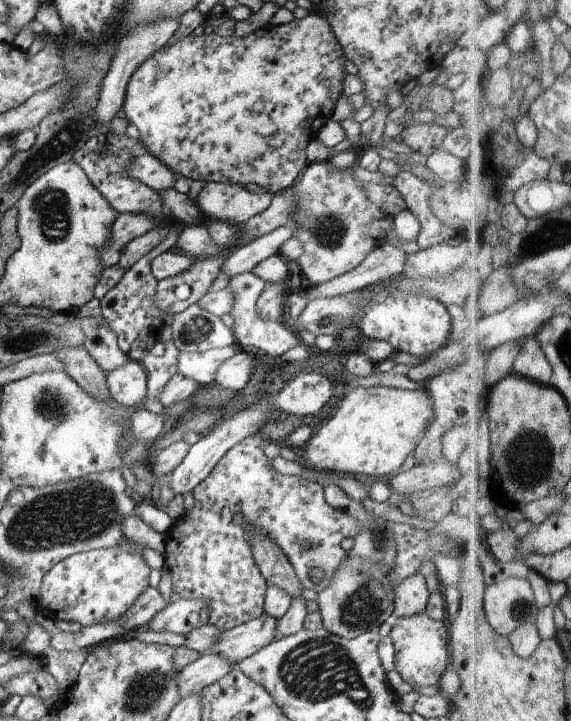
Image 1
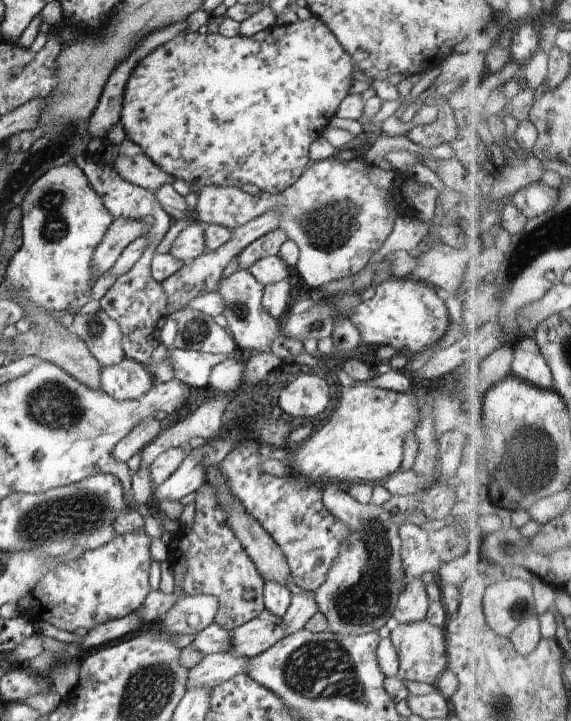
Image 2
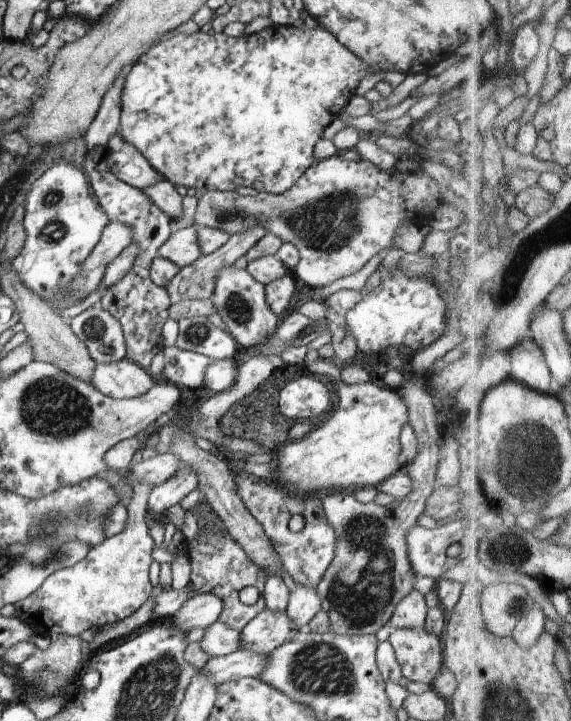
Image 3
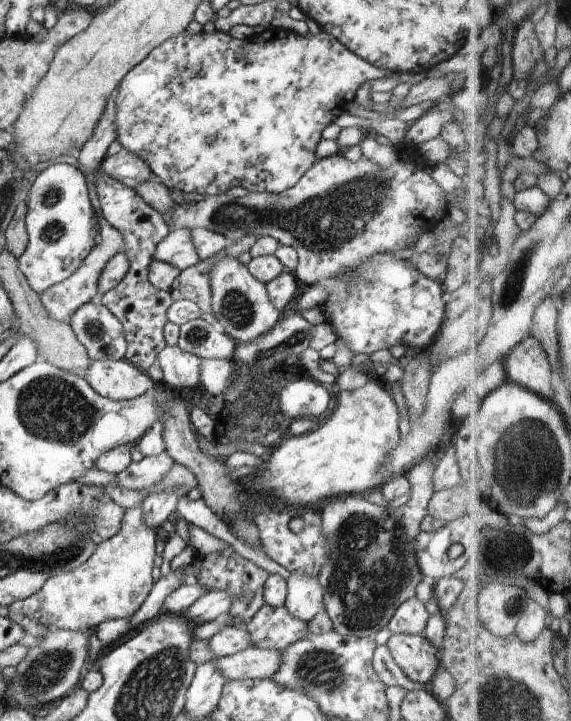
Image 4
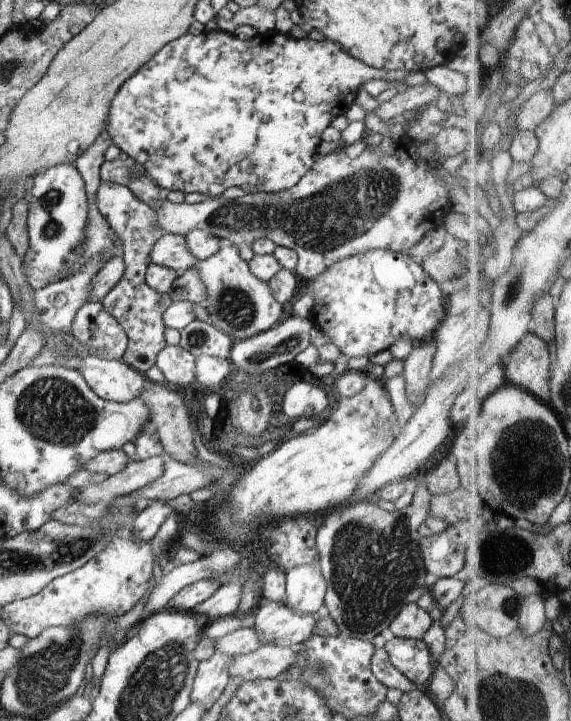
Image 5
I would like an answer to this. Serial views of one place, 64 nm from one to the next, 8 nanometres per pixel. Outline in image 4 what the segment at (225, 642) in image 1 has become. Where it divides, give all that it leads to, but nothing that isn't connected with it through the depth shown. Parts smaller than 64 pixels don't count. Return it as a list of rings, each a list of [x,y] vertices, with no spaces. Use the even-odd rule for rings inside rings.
[[[264,606],[246,624],[252,647],[284,650],[308,633],[308,623],[290,616],[286,607]]]

